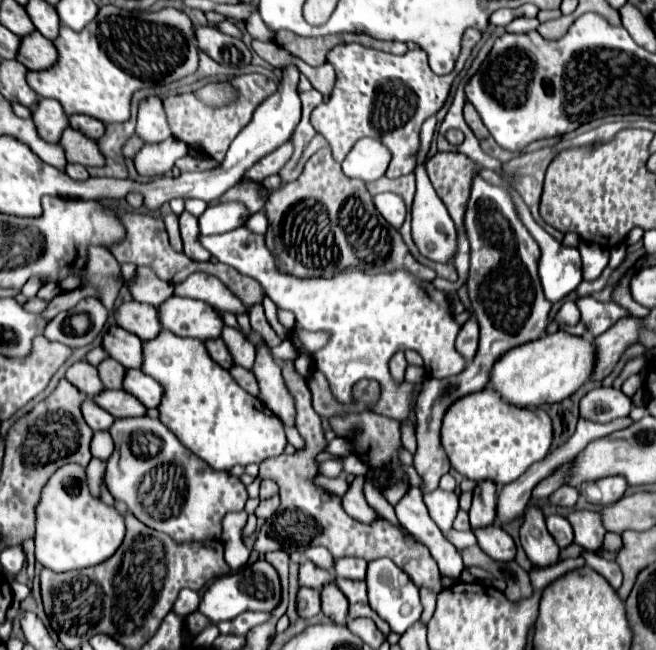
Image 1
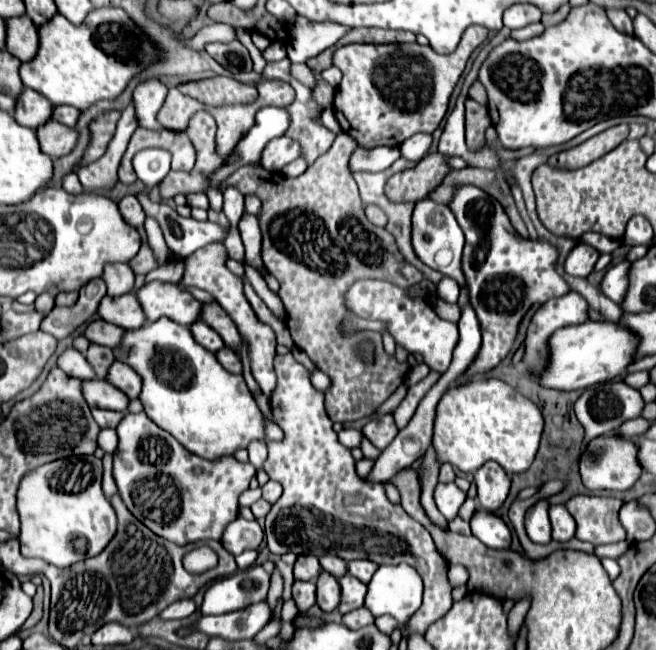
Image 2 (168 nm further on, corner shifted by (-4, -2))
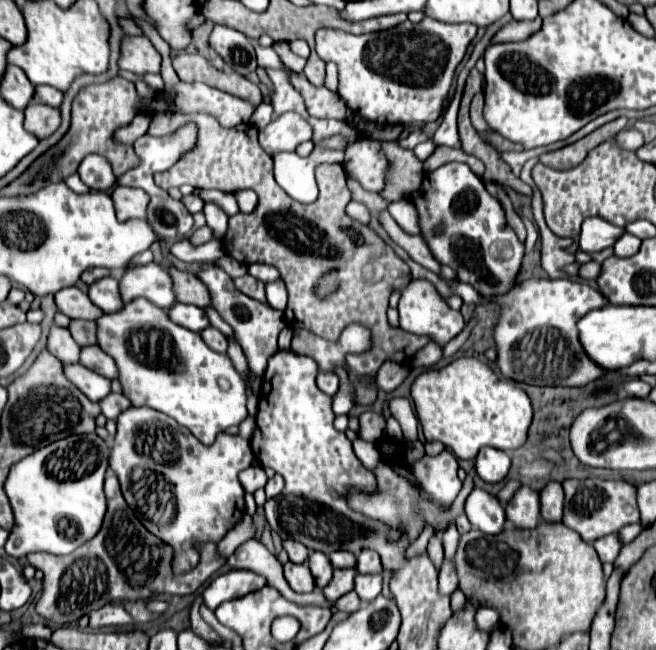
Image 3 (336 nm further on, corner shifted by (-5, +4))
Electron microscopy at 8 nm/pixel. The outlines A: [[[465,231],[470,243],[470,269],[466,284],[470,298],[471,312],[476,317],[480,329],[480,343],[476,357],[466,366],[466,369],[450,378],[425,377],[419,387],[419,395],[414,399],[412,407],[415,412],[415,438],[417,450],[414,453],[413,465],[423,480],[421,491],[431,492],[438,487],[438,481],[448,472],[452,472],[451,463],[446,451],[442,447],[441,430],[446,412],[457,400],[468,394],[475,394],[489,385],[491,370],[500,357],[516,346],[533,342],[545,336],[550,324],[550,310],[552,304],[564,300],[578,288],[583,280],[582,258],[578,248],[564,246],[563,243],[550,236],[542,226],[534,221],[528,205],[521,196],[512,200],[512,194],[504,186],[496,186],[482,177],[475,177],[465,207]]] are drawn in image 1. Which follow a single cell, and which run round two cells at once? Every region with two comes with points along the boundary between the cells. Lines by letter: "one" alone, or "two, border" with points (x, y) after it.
A: two, border (514, 202), (519, 218), (537, 242), (540, 251), (538, 277), (544, 296), (551, 304)

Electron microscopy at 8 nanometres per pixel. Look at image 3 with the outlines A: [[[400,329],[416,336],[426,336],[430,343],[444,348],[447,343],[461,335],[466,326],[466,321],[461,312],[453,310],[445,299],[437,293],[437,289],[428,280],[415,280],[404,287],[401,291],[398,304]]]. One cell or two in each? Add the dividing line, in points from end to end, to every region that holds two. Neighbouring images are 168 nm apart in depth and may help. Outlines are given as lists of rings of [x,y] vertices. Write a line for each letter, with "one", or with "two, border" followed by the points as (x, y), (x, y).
A: one

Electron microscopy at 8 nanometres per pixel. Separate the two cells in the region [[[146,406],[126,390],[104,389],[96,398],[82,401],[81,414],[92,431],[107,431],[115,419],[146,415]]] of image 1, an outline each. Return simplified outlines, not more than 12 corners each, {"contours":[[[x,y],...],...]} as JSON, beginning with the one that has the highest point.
{"contours":[[[104,389],[93,399],[115,419],[147,416],[126,390]],[[91,398],[81,414],[92,431],[107,431],[115,418]]]}

